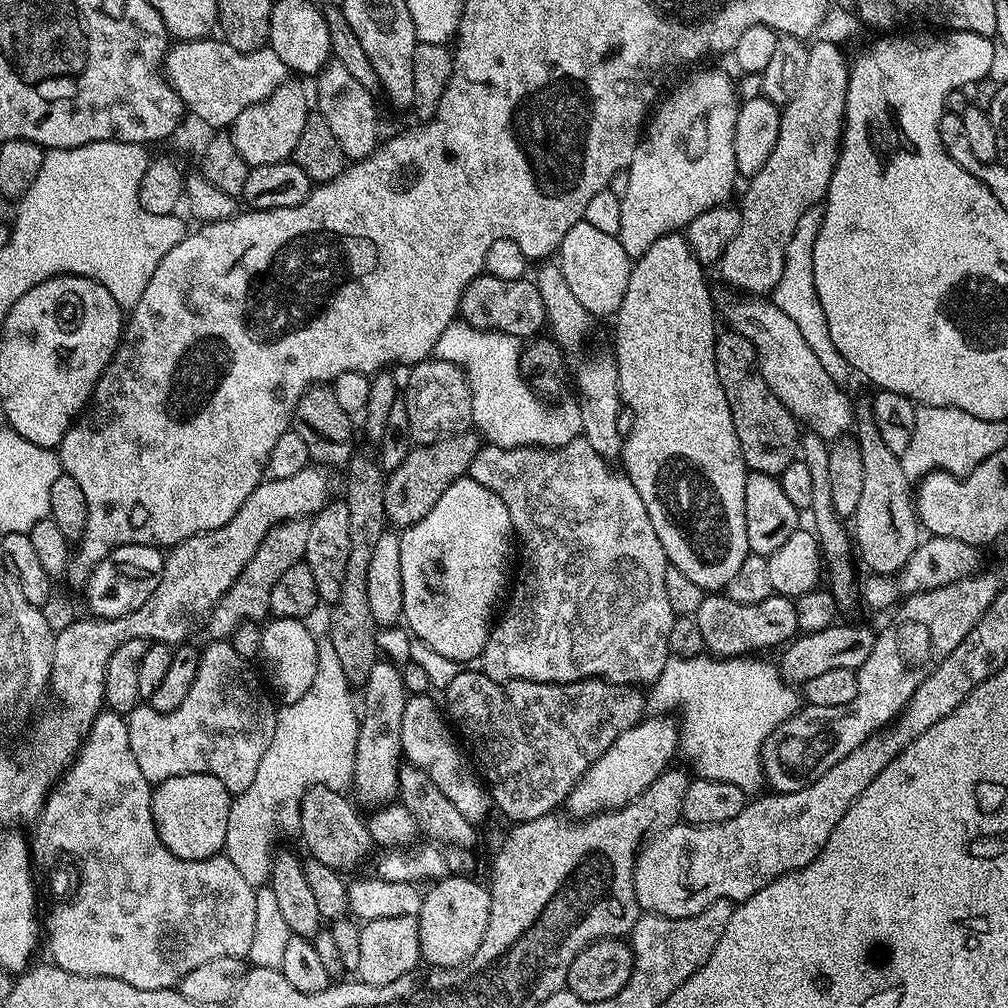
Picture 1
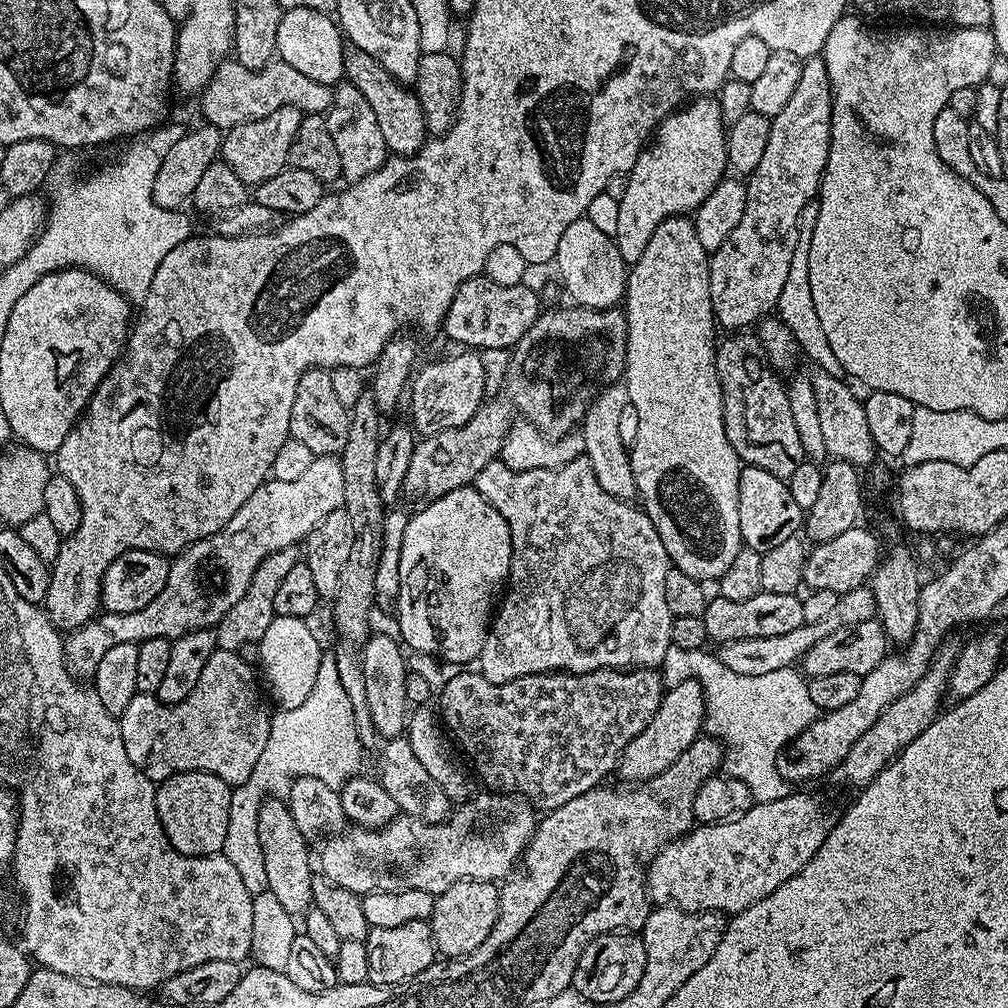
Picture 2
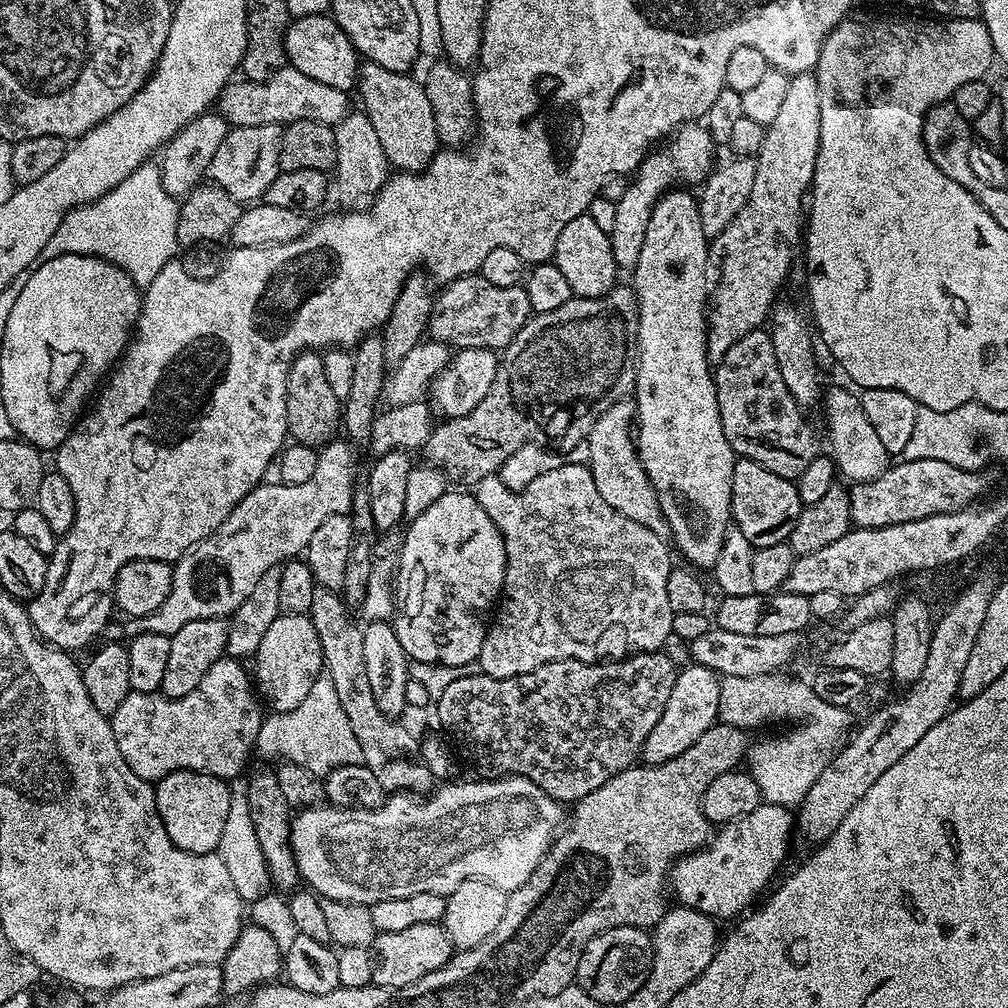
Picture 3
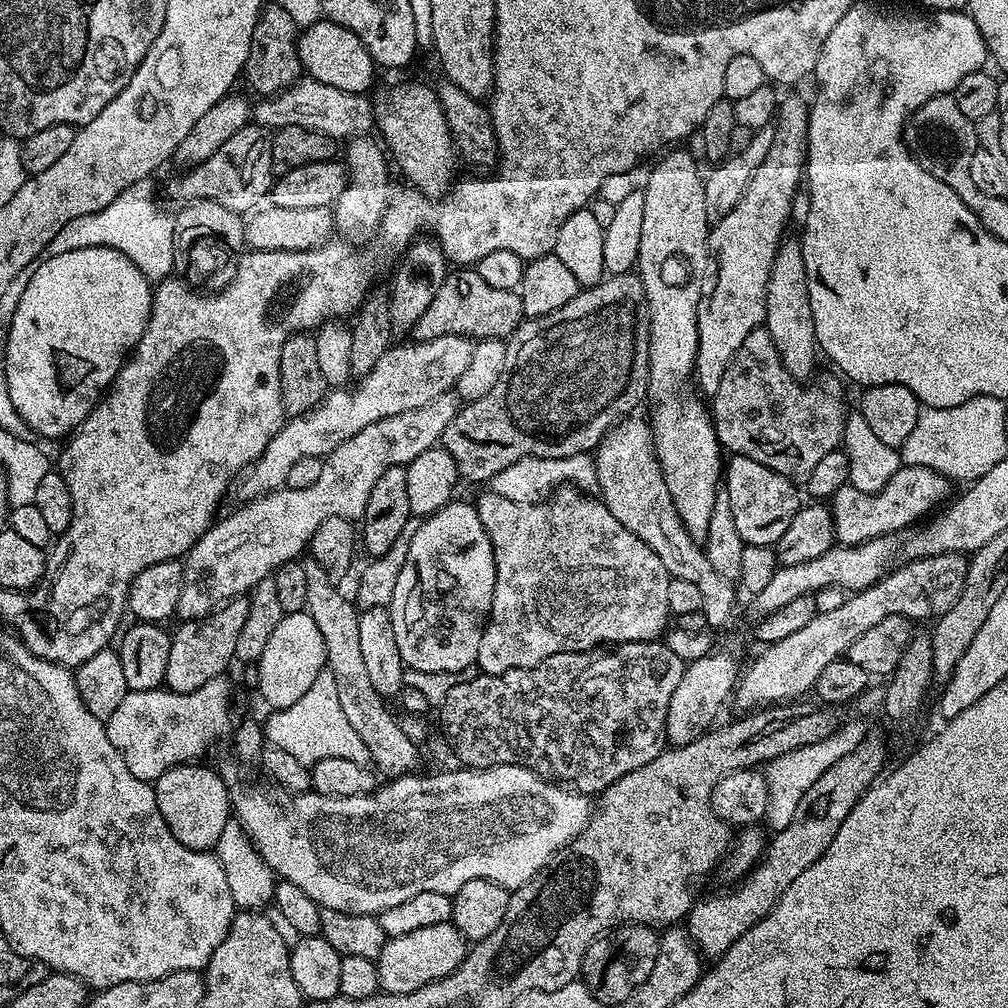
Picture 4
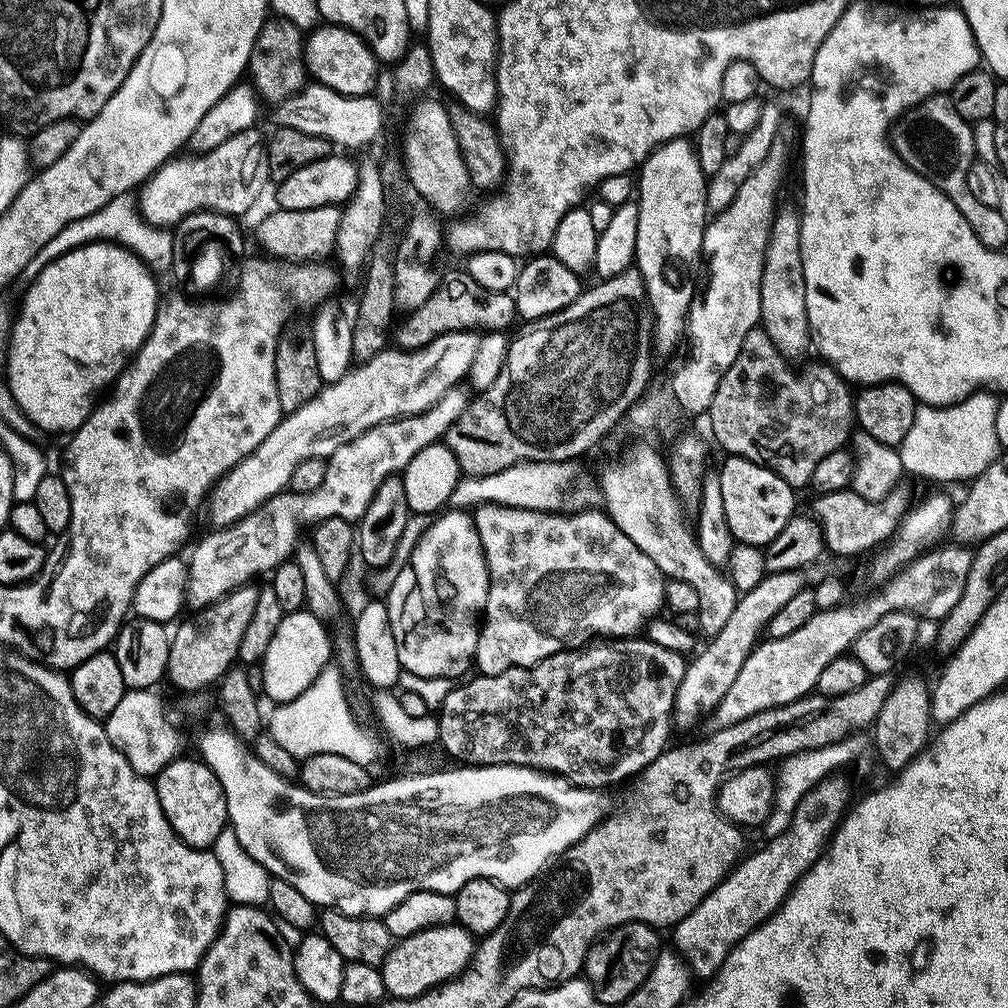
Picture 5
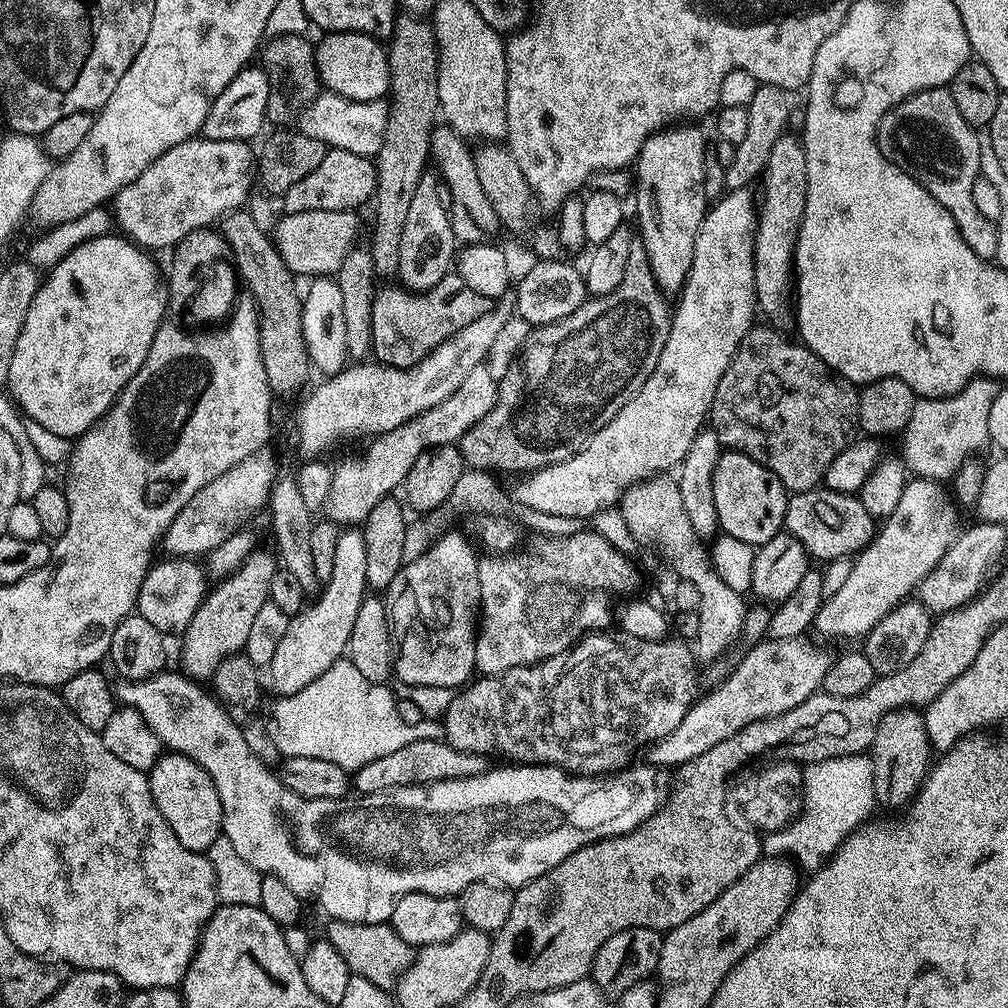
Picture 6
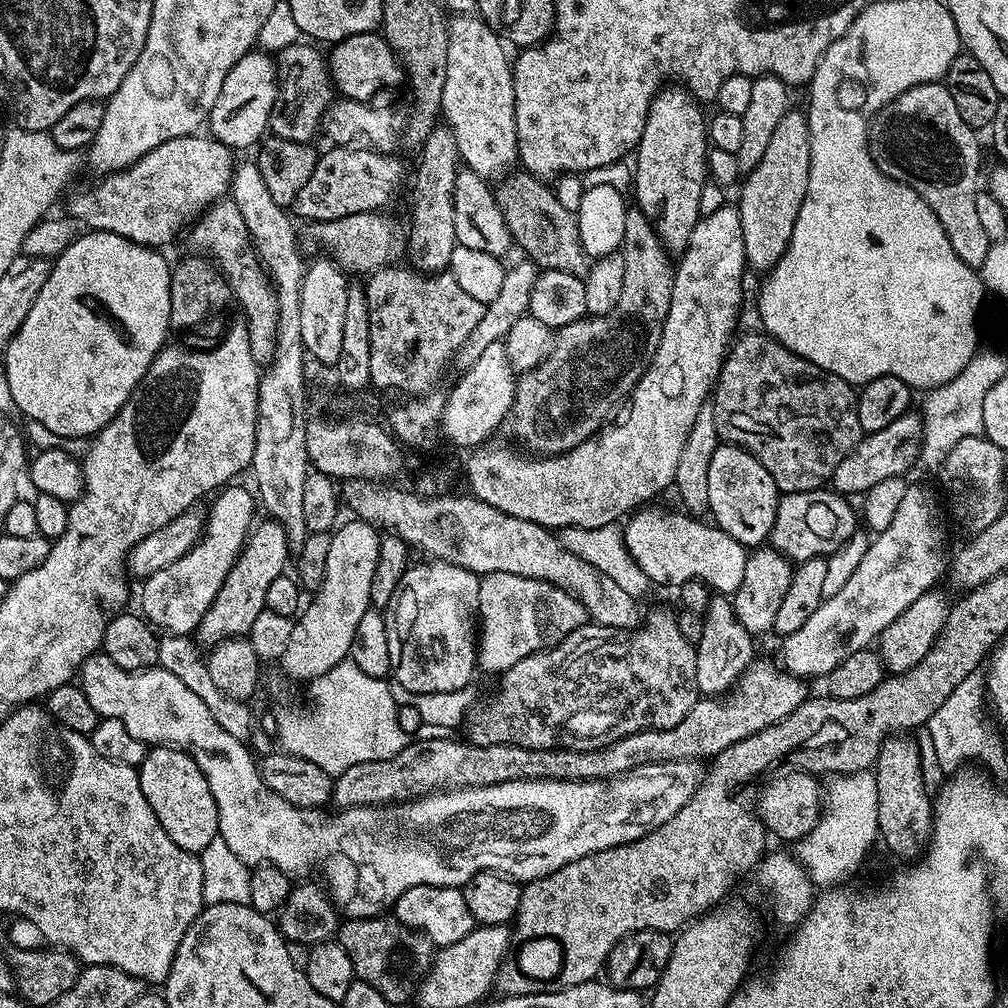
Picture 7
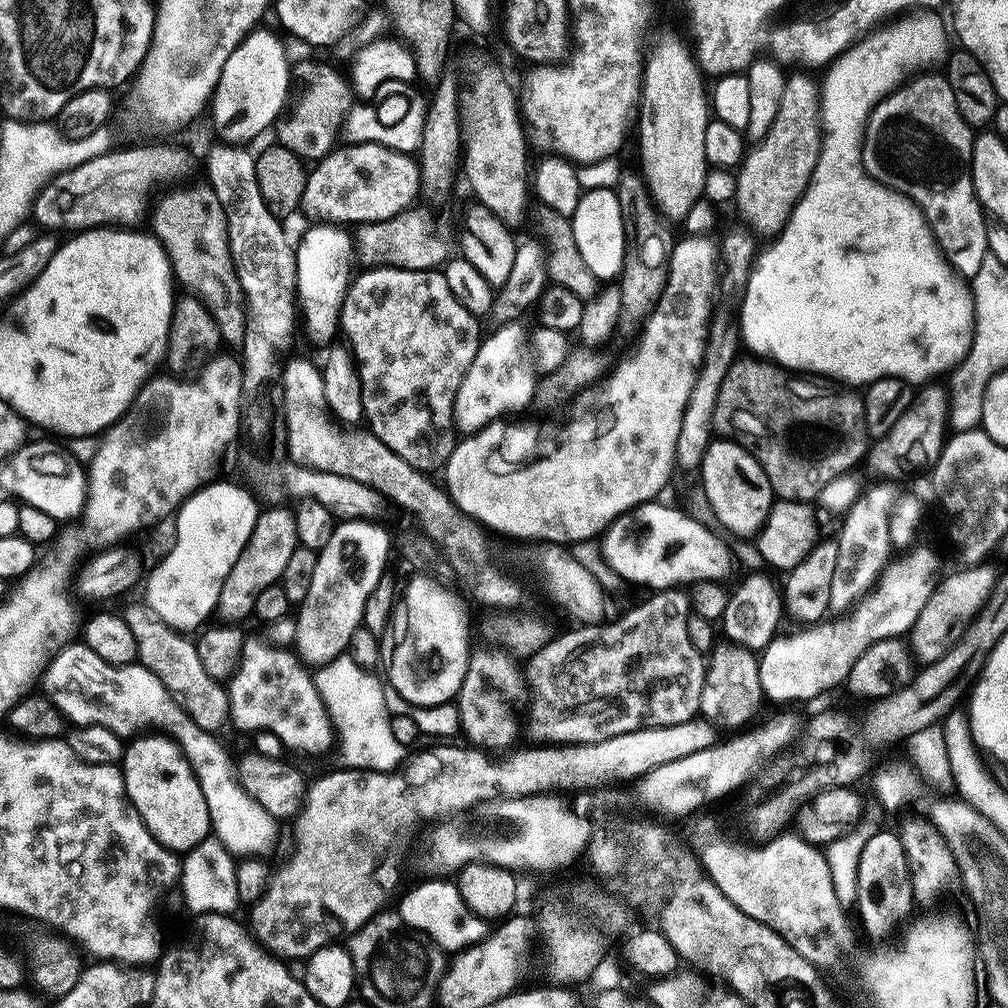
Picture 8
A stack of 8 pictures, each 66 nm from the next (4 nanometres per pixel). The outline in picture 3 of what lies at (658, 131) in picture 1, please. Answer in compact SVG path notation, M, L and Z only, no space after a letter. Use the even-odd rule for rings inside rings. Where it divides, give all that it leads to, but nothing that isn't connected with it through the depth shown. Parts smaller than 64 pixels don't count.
M703 123L681 124L675 132L671 133L668 142L669 144L661 152L649 151L639 168L636 169L634 178L629 179L628 189L616 202L617 214L611 238L612 253L617 269L635 269L638 254L642 254L642 246L646 242L646 226L650 222L650 214L652 209L660 203L665 193L677 186L703 185L713 171L712 150L714 150L714 143Z

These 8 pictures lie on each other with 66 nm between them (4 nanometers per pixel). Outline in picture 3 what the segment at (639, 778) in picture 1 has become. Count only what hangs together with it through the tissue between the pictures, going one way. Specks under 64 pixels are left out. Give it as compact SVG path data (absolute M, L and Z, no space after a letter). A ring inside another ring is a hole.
M695 662L684 667L677 671L674 690L670 690L670 698L666 702L666 710L662 710L658 726L654 726L654 730L650 730L650 738L646 738L643 763L661 764L670 762L670 758L678 758L678 754L694 746L694 742L698 742L698 738L702 738L702 734L706 734L706 730L710 730L720 720L721 677Z

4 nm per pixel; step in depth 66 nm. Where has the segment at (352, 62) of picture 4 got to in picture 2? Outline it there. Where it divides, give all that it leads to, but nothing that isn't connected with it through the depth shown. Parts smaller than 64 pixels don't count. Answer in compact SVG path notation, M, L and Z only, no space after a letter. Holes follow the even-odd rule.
M285 8L280 13L276 56L283 63L294 66L294 70L306 74L306 78L314 78L314 82L335 86L345 79L345 43L339 23L327 12L313 8Z

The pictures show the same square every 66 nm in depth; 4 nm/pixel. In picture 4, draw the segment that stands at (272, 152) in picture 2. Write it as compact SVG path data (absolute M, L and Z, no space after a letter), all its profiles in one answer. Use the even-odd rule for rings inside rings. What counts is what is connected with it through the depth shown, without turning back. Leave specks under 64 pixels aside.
M259 126L238 130L238 134L232 135L217 152L210 154L206 162L189 167L187 172L188 176L182 177L176 184L176 192L181 196L181 201L213 200L226 206L226 210L251 213L260 204L259 200L269 195L274 183L269 133Z

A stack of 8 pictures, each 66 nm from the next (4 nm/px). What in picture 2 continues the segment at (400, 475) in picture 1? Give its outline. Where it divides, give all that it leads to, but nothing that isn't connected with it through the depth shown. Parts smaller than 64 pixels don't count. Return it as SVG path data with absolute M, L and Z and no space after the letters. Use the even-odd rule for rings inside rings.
M489 399L465 425L417 439L406 471L403 495L419 502L431 502L450 490L469 487L478 478L482 466L499 457L513 423L511 406L504 400Z

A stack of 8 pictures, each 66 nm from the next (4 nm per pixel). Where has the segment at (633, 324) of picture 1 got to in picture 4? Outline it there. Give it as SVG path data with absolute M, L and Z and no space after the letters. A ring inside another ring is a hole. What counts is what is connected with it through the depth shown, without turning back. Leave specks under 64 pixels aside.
M668 150L664 157L657 162L652 168L652 173L642 184L644 194L644 205L642 206L642 242L640 243L640 259L638 261L638 275L644 293L646 294L646 302L648 303L648 390L650 400L656 405L652 408L652 416L650 415L650 427L652 429L652 447L656 453L656 460L660 463L662 470L662 478L666 478L666 490L670 490L670 498L674 502L674 506L678 510L678 518L682 518L682 522L686 526L686 530L697 542L702 542L708 537L708 523L710 522L710 514L712 513L712 501L717 495L718 489L722 484L722 456L720 460L720 452L722 453L722 445L719 438L716 437L716 426L710 419L710 412L707 407L704 408L696 400L687 400L680 391L684 388L684 383L690 380L690 377L696 371L696 355L699 346L699 322L697 320L697 311L701 307L702 301L706 296L706 284L704 288L704 275L709 275L710 260L708 264L708 256L710 257L710 221L706 214L706 190L704 189L704 176L702 172L696 169L696 160L688 152L672 152L676 150Z

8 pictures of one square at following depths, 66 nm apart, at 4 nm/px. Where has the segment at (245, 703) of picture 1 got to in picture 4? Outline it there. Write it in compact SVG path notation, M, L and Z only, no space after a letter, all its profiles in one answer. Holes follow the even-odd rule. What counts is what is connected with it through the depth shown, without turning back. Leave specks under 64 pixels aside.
M227 675L210 678L206 686L198 686L193 692L170 692L163 687L128 692L106 721L110 742L122 754L126 770L134 778L155 782L166 770L204 758L200 756L207 754L208 747L224 735L227 737L234 728L234 717L228 709L228 699L232 696L228 679Z

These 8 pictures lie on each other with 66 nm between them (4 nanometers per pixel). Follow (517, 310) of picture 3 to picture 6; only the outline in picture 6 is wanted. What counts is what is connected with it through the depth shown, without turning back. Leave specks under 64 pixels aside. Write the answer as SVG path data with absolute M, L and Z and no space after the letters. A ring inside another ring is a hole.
M449 274L446 278L442 278L442 282L438 282L438 286L434 286L428 292L409 292L403 286L395 287L384 289L381 287L373 298L371 351L376 354L388 352L387 359L398 362L401 368L410 367L420 359L426 358L431 351L441 346L442 342L446 342L464 326L469 326L470 322L480 319L490 307L489 297L470 290L470 286L466 286L466 282L459 274Z

